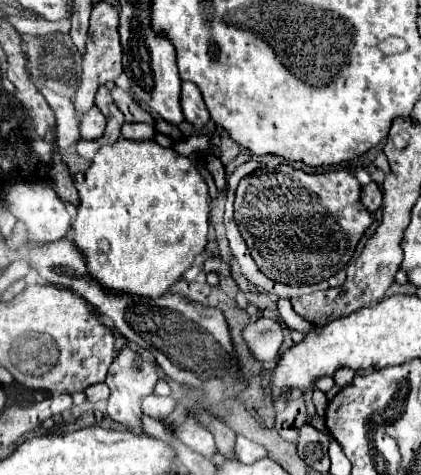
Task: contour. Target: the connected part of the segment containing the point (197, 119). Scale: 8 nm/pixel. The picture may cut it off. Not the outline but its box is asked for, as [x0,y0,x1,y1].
[181,83,209,125]

